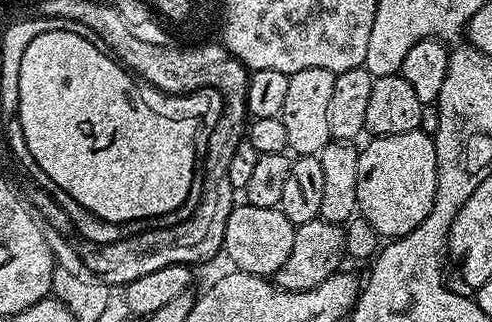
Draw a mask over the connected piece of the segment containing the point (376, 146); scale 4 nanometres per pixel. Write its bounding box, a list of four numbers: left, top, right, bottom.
[356,130,438,240]

